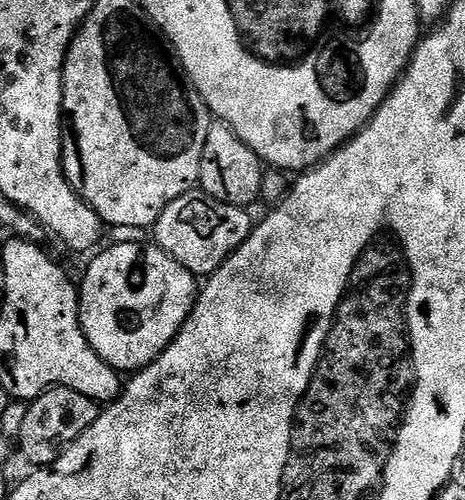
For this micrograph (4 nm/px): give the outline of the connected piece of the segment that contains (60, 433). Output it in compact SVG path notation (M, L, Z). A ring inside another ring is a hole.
M52 387L42 392L37 399L28 403L26 421L22 421L22 429L18 436L18 451L25 455L33 464L33 468L48 467L68 448L78 441L90 425L100 416L101 404L95 403L82 393L74 393L74 389Z

